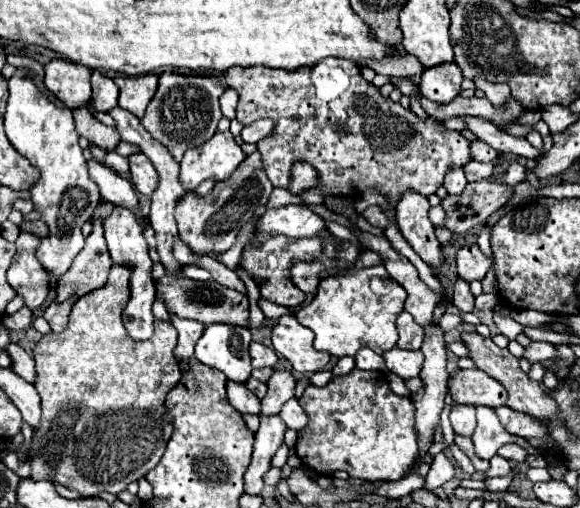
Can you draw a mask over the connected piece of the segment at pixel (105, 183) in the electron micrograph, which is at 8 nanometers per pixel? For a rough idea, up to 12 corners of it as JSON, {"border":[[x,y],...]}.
{"border":[[89,161],[89,175],[99,185],[105,201],[137,209],[135,189],[127,179],[109,171],[97,161]]}

